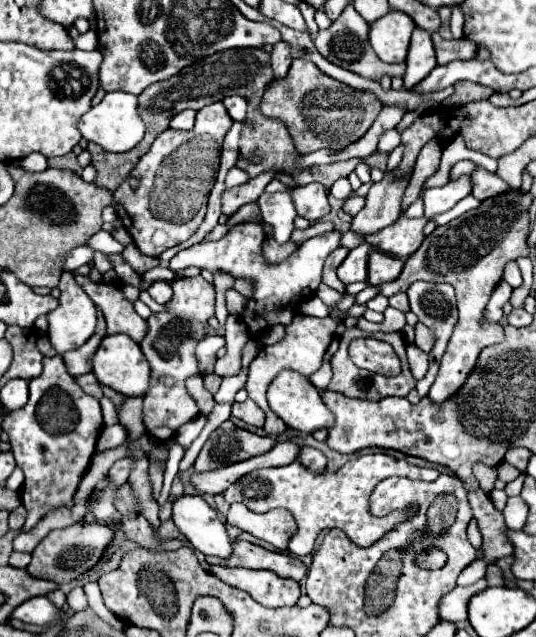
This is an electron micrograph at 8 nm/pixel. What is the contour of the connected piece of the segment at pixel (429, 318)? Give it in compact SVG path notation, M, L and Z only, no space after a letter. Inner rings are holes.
M415 281L415 283L407 289L407 293L409 293L411 311L419 317L419 321L421 321L421 323L425 323L425 325L427 325L427 327L435 333L435 345L433 345L433 349L429 351L429 371L427 371L427 375L425 375L421 381L417 381L417 387L415 387L415 389L417 389L417 393L419 393L421 397L425 397L425 395L427 395L427 391L429 391L429 387L433 385L433 381L435 381L435 377L437 377L441 357L443 357L443 353L445 353L447 341L449 341L449 337L451 337L451 333L453 333L453 327L455 327L455 323L457 323L455 291L453 291L453 287L451 287L451 285L447 285L447 283Z

